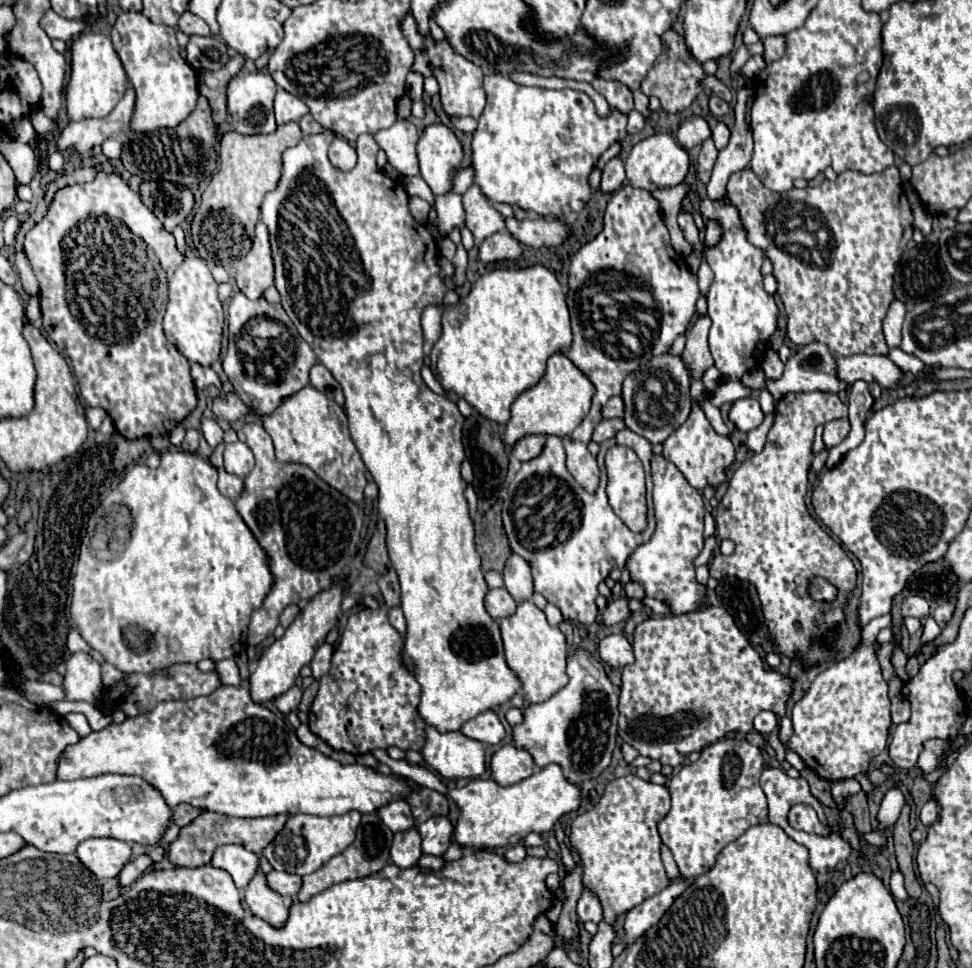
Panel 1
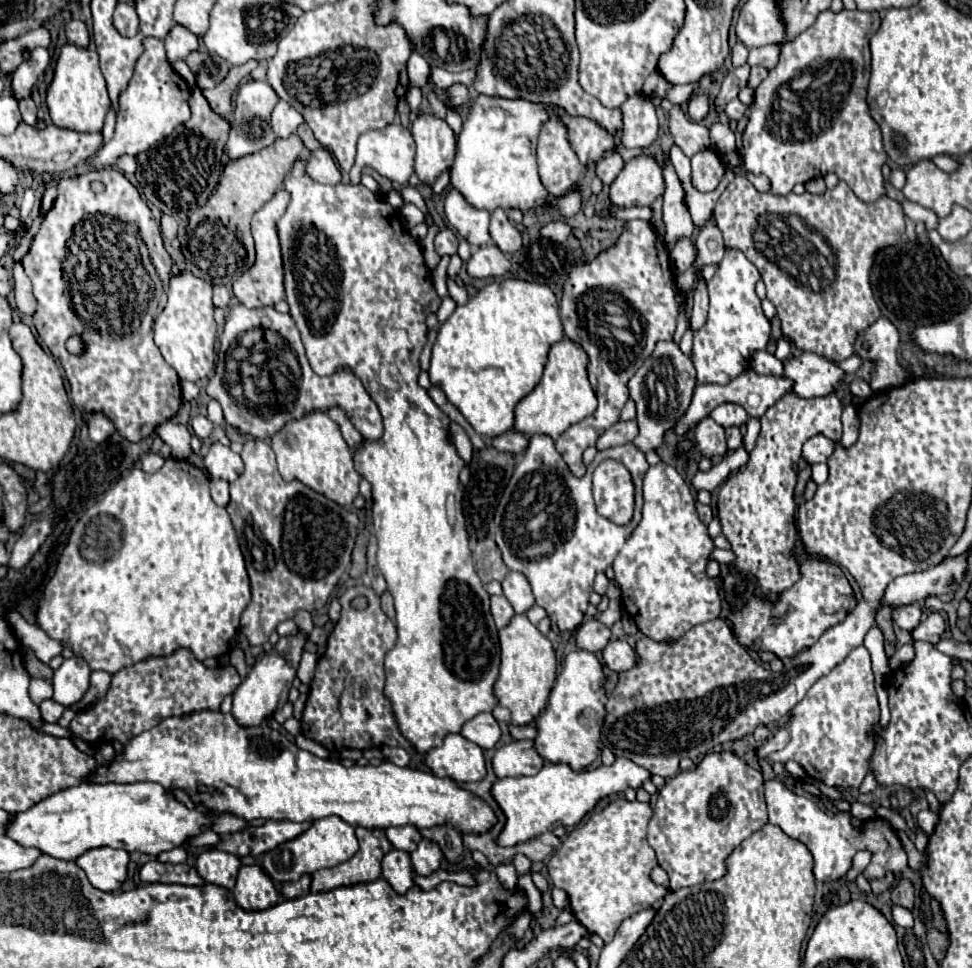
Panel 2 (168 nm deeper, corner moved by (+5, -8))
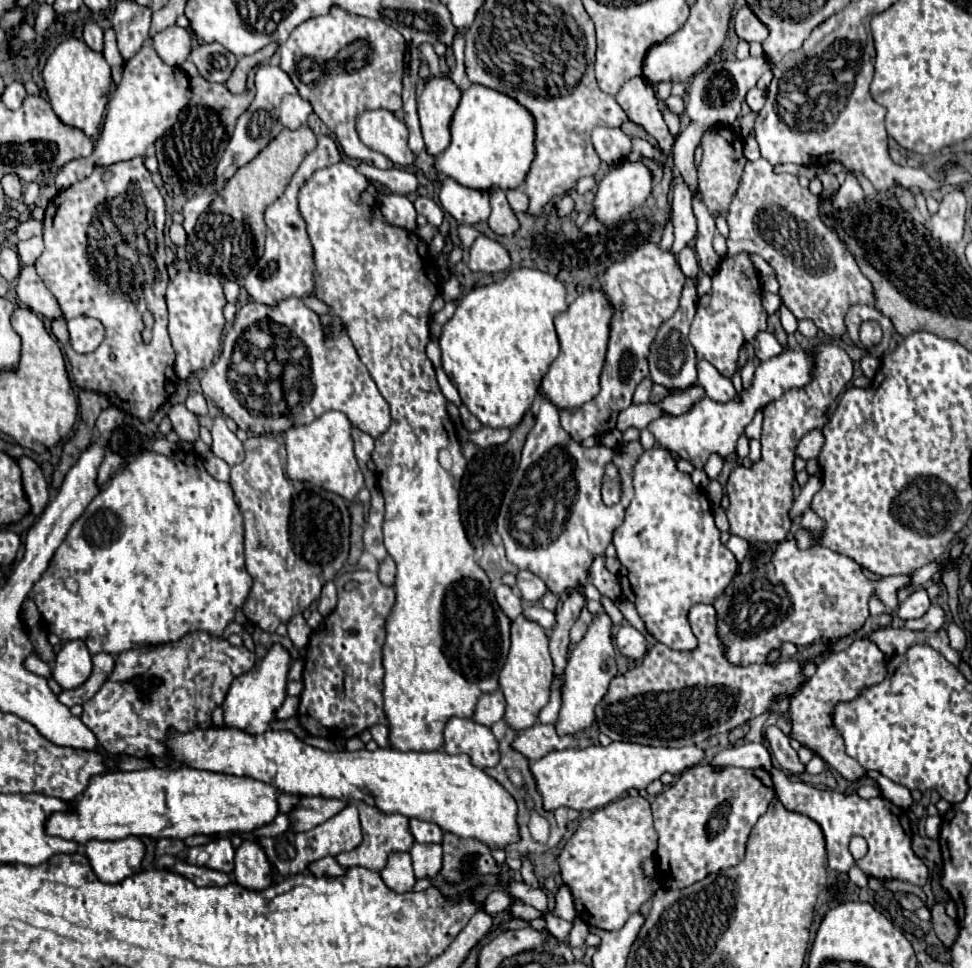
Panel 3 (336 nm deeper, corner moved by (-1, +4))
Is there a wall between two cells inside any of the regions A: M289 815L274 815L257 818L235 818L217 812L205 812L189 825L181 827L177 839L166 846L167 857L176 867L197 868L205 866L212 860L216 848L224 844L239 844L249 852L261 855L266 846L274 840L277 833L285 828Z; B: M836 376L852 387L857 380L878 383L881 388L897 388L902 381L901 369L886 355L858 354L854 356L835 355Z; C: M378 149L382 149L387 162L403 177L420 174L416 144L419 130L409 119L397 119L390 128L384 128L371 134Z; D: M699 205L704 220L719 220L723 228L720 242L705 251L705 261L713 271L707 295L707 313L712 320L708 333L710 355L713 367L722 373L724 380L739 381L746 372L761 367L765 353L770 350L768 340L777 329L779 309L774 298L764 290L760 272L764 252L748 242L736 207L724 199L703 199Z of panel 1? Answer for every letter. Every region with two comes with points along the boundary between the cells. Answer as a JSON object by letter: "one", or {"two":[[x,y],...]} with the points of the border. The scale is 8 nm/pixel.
{"A":"one","B":"one","C":"one","D":"one"}

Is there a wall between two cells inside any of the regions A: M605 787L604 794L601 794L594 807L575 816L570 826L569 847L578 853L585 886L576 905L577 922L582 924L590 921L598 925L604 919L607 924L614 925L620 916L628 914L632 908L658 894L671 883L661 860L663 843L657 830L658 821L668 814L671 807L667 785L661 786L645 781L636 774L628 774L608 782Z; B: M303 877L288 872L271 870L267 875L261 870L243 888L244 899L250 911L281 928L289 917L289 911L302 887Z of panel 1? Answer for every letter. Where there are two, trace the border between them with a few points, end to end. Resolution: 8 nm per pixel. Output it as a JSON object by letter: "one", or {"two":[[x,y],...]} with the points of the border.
{"A":{"two":[[585,888],[587,887],[595,895],[601,905],[603,918]]},"B":{"two":[[267,875],[266,881],[273,890],[282,895],[288,895],[293,900]]}}

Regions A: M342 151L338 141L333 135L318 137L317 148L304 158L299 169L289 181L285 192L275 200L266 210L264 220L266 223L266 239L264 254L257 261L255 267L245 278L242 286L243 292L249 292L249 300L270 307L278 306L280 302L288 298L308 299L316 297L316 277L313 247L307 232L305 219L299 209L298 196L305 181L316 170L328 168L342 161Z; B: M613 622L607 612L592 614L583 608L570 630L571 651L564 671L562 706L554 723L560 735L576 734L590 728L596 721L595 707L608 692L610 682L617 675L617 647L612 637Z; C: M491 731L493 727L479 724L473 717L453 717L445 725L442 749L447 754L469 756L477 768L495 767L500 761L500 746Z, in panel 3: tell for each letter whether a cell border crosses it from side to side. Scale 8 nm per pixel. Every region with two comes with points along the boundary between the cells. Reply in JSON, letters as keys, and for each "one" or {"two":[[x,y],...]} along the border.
{"A":"one","B":{"two":[[593,614],[580,640],[571,646]]},"C":"one"}

